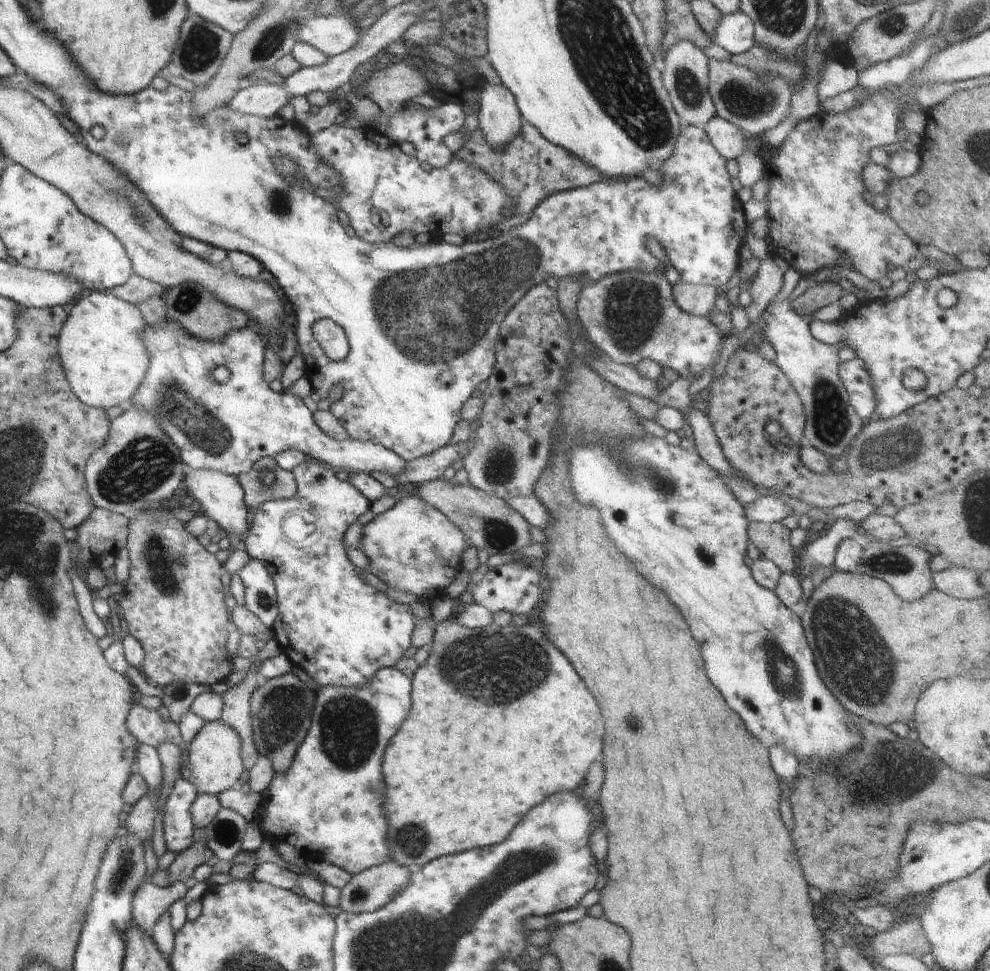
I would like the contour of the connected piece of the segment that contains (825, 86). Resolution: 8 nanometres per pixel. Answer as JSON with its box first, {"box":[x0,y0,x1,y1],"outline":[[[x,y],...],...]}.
{"box":[818,57,859,102],"outline":[[[832,57],[823,62],[822,80],[818,86],[819,102],[858,88],[859,74],[848,63]]]}

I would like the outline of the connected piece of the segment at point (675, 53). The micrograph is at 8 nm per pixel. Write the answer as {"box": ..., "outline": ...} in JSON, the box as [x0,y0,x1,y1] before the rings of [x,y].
{"box":[661,41,717,127],"outline":[[[690,41],[674,43],[669,46],[668,52],[662,59],[661,69],[663,85],[682,123],[700,127],[717,116],[717,110],[708,90],[709,58],[702,49]]]}

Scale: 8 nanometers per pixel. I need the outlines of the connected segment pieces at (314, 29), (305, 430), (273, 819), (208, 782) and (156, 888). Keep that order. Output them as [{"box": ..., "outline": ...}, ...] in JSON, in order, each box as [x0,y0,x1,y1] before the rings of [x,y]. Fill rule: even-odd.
[{"box":[297,12,362,57],"outline":[[[342,12],[312,16],[297,28],[297,40],[320,49],[329,57],[350,50],[362,32],[358,23]]]},{"box":[128,318,406,478],"outline":[[[166,318],[158,324],[146,326],[144,344],[151,360],[148,382],[140,386],[140,394],[135,394],[128,406],[143,407],[144,411],[154,415],[160,428],[178,448],[183,463],[192,469],[212,469],[237,477],[249,471],[261,456],[274,459],[279,452],[288,449],[296,449],[316,462],[332,468],[344,468],[349,473],[384,471],[394,478],[406,464],[404,459],[385,446],[358,439],[334,440],[320,430],[313,414],[299,396],[286,390],[279,393],[272,391],[262,373],[265,344],[251,326],[232,329],[219,341],[209,341],[192,336],[178,322]],[[217,366],[226,366],[230,370],[228,381],[214,380],[212,371]]]},{"box":[256,667,411,875],"outline":[[[382,667],[376,675],[367,682],[367,685],[356,686],[338,686],[328,685],[325,687],[317,687],[315,692],[315,701],[313,706],[313,713],[311,716],[311,725],[307,732],[306,738],[300,743],[295,757],[289,769],[282,775],[275,773],[266,793],[263,795],[262,802],[260,802],[257,814],[256,824],[260,826],[264,838],[270,840],[275,846],[278,845],[280,840],[287,840],[296,850],[300,850],[302,856],[307,860],[326,860],[338,868],[343,868],[355,875],[367,868],[387,863],[391,860],[389,846],[385,838],[387,833],[386,818],[382,812],[382,772],[380,772],[380,758],[388,746],[388,741],[392,736],[398,732],[402,726],[404,719],[408,716],[411,707],[411,680],[403,675],[396,667]]]},{"box":[187,719,244,795],"outline":[[[222,719],[208,721],[196,733],[187,746],[187,767],[192,773],[192,784],[198,794],[216,795],[230,787],[237,787],[240,774],[244,772],[241,759],[241,738]]]},{"box":[132,880,189,938],"outline":[[[143,880],[132,897],[133,920],[153,938],[153,926],[170,905],[184,898],[189,888],[183,882],[172,883],[170,888]]]}]

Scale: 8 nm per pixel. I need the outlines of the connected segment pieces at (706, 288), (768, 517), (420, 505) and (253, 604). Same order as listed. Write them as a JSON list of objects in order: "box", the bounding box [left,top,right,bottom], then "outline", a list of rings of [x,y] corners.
[{"box":[672,281,717,317],"outline":[[[680,281],[672,286],[676,304],[687,313],[708,317],[710,311],[715,307],[717,290],[710,285],[695,285]]]},{"box":[744,495,794,524],"outline":[[[764,495],[751,505],[744,507],[745,516],[750,521],[766,524],[780,523],[787,517],[794,517],[793,508],[772,495]]]},{"box":[359,496,466,607],"outline":[[[404,496],[392,508],[374,515],[370,522],[363,525],[359,549],[370,560],[369,572],[392,590],[425,597],[427,602],[422,602],[430,607],[432,601],[452,584],[466,548],[464,540],[462,531],[445,514],[416,496]]]},{"box":[239,557,279,630],"outline":[[[250,557],[239,575],[245,588],[246,608],[272,630],[279,617],[279,608],[275,584],[265,562]]]}]

